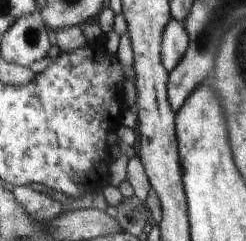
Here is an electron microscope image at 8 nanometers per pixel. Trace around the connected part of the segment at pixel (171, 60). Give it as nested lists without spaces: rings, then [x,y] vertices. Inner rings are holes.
[[[172,18],[163,33],[162,60],[168,72],[174,70],[176,65],[186,54],[190,35],[183,22]]]

